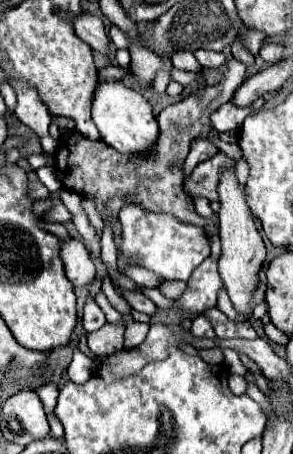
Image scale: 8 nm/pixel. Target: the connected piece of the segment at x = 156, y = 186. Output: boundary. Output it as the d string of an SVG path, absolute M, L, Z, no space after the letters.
M225 47L223 53L227 57L227 71L225 71L221 83L213 85L211 89L199 91L199 95L189 95L181 103L169 105L167 109L163 109L157 115L159 137L157 137L157 147L153 147L153 151L149 151L149 155L121 155L103 141L87 139L77 129L65 133L59 141L59 149L55 153L55 165L53 165L55 175L67 191L75 191L79 195L93 197L95 207L105 223L107 223L107 219L111 219L111 229L115 235L115 245L117 245L117 265L119 265L121 273L123 273L125 265L137 265L137 263L129 263L129 259L125 259L125 255L121 255L121 251L119 251L121 223L119 223L117 215L119 215L121 207L125 207L125 205L133 203L151 213L169 213L169 215L175 215L177 219L181 219L183 223L211 229L209 219L203 219L201 215L197 215L195 207L193 207L193 199L189 199L183 193L183 175L185 175L183 163L189 153L191 141L197 137L205 139L209 135L209 131L213 129L211 119L209 119L211 113L217 111L223 103L229 103L233 91L245 81L247 67L231 55L229 47Z

